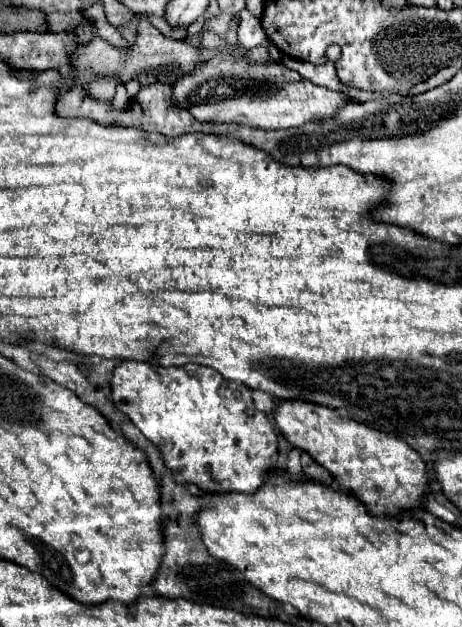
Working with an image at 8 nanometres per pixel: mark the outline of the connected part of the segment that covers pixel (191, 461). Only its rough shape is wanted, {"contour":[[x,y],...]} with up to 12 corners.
{"contour":[[122,362],[112,398],[204,492],[256,492],[278,454],[252,390]]}

